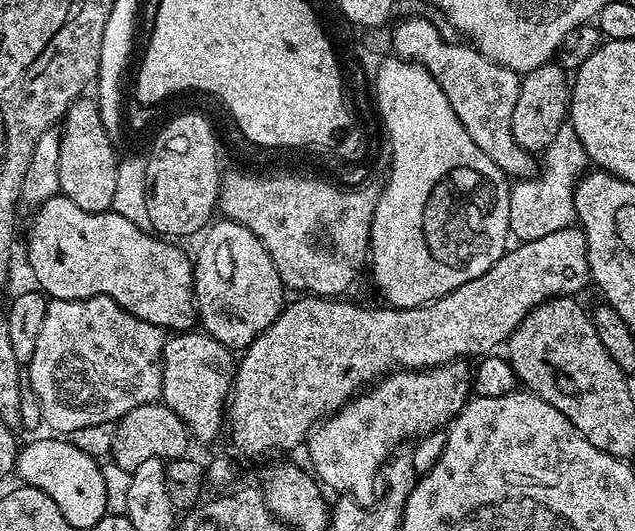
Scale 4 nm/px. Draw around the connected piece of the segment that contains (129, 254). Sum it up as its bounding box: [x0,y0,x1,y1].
[28,193,197,332]

